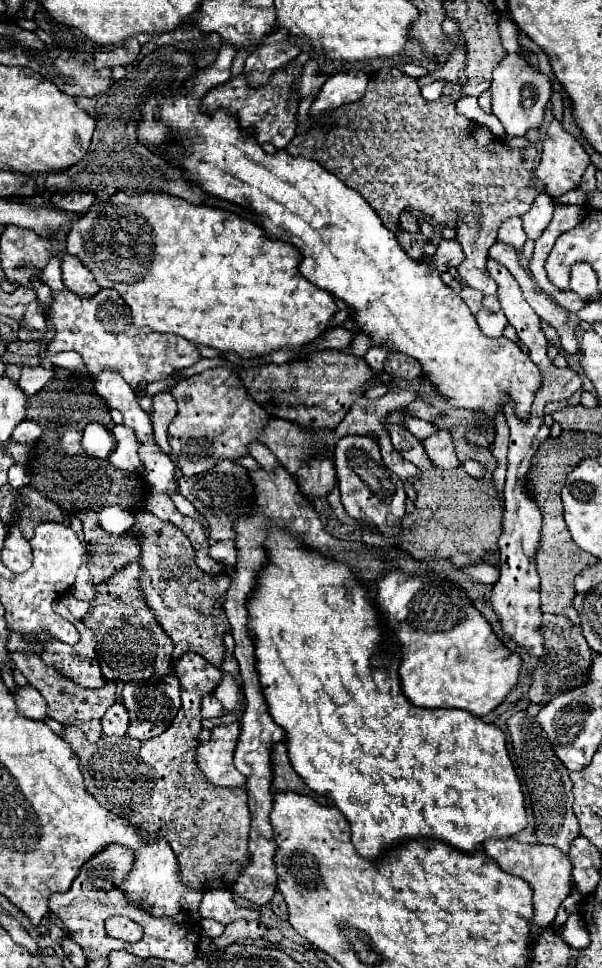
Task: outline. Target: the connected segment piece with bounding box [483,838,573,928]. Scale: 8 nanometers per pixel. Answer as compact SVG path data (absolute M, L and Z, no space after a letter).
M515 838L503 840L487 840L483 842L483 850L509 874L523 878L533 886L533 906L535 906L535 926L543 928L555 920L557 908L571 892L571 860L567 854L557 850L555 846L545 844L523 844Z

